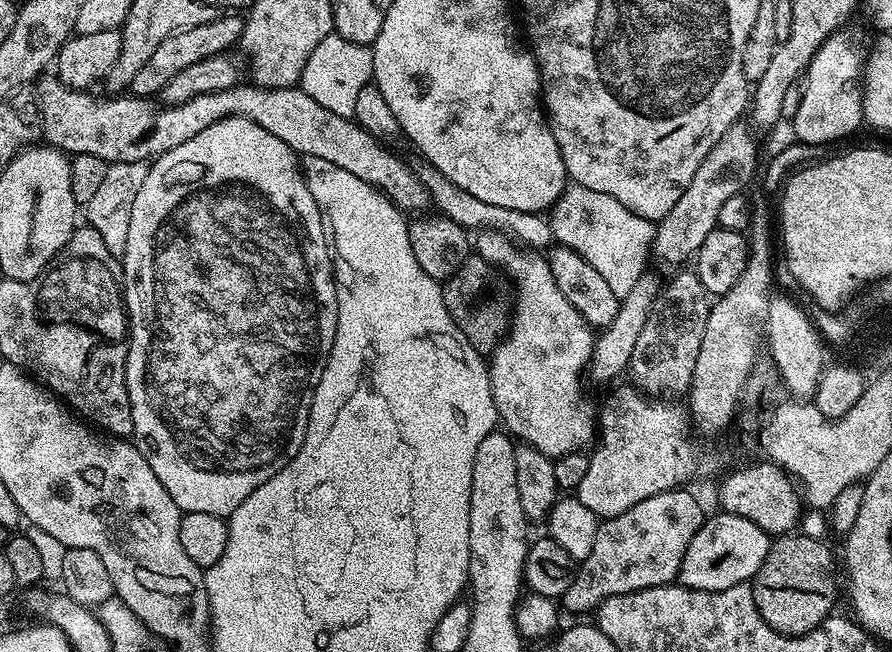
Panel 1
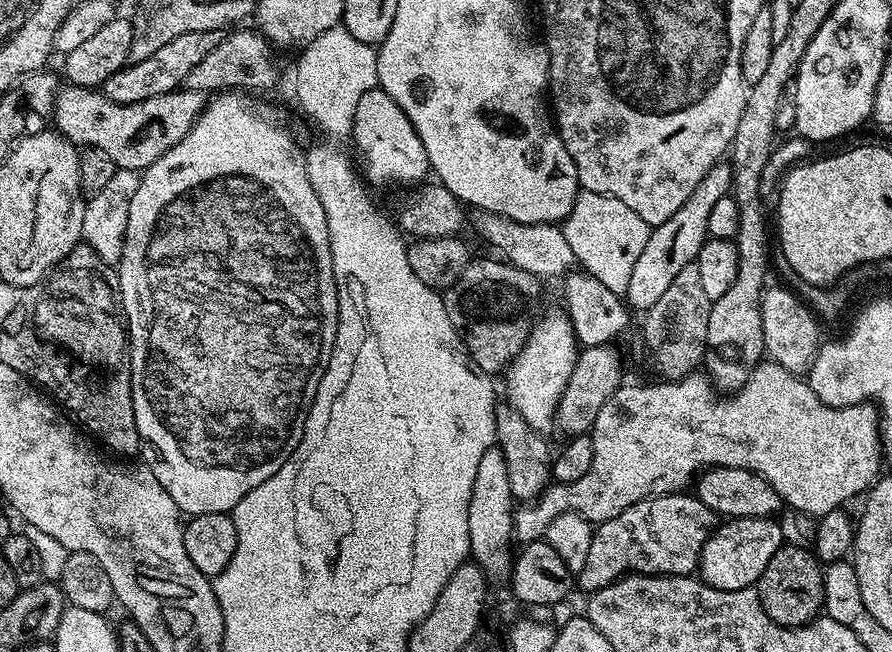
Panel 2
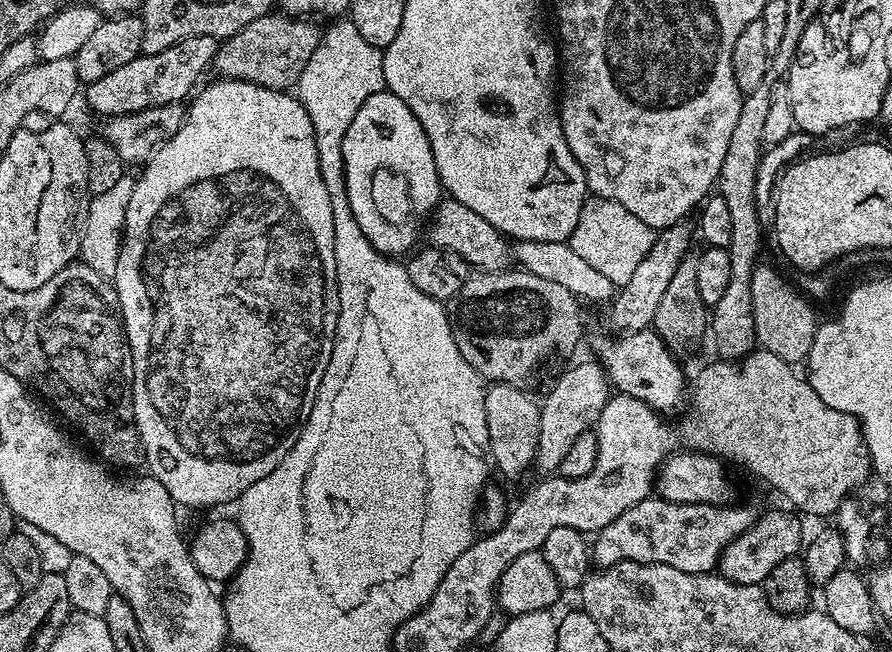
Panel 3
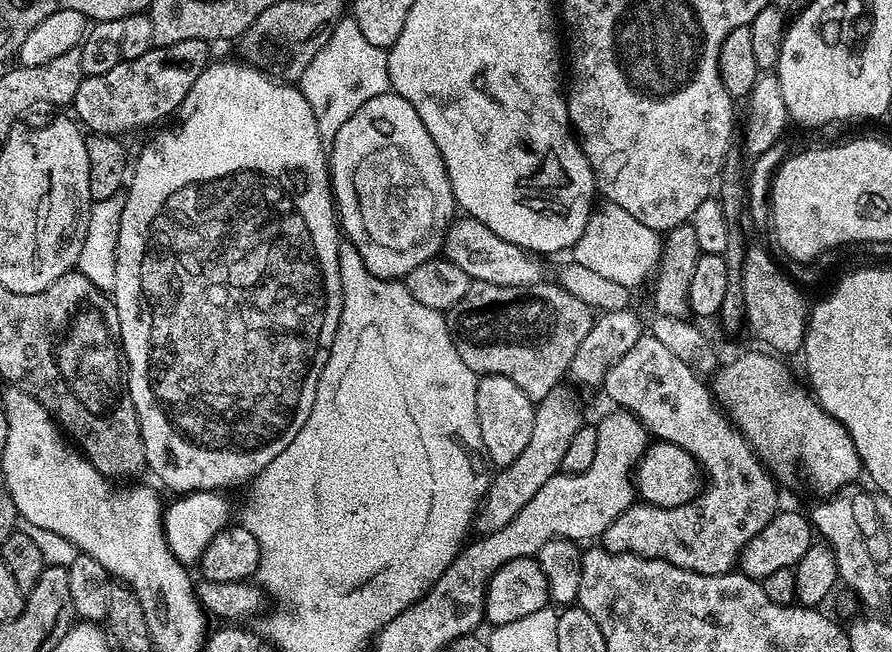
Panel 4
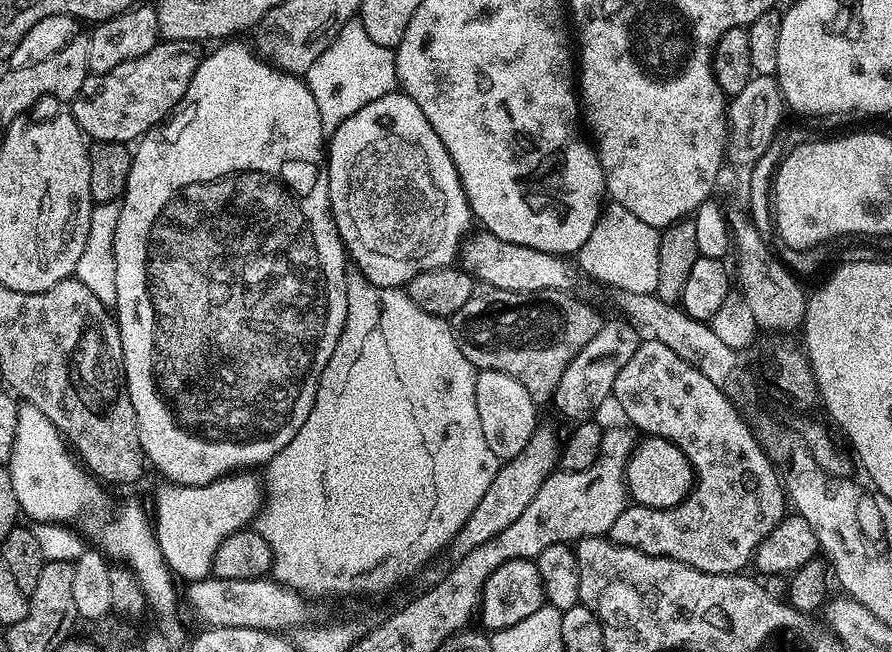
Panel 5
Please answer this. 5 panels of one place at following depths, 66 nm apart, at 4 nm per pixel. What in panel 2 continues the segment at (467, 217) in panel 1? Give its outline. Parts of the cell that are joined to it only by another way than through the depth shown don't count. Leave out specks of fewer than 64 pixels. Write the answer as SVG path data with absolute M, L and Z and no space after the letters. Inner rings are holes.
M473 211L470 224L476 227L481 238L488 244L497 248L503 259L518 269L533 273L538 278L544 276L561 277L571 271L576 264L573 251L567 245L563 229L554 224L526 224L514 222L502 214L493 212ZM473 215L473 216L472 216Z

